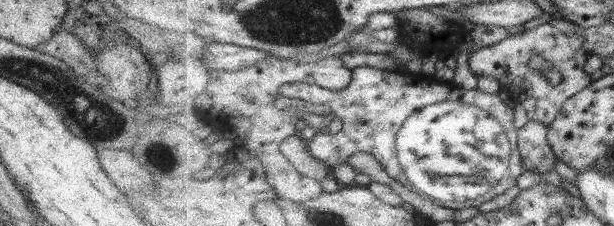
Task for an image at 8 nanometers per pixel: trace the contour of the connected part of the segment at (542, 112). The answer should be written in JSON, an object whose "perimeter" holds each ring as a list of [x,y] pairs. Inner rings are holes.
{"perimeter":[[[552,22],[545,23],[534,30],[511,36],[500,43],[474,51],[469,64],[476,76],[492,76],[515,94],[520,94],[520,102],[528,112],[530,121],[553,125],[565,109],[566,102],[576,94],[582,93],[594,83],[587,72],[589,51],[585,47],[585,38],[581,35],[565,35],[561,28]],[[536,56],[544,56],[553,66],[563,73],[563,82],[554,85],[551,79],[532,67]]]}

